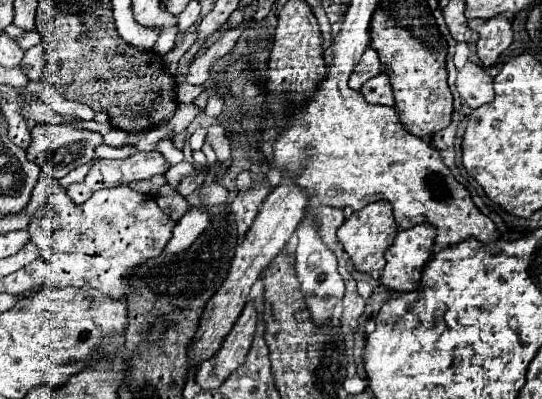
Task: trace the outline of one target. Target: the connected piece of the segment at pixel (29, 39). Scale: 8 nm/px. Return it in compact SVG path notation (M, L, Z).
M28 31L28 33L24 33L22 37L18 37L18 45L20 45L24 51L30 49L30 47L34 47L36 43L40 43L38 31Z

